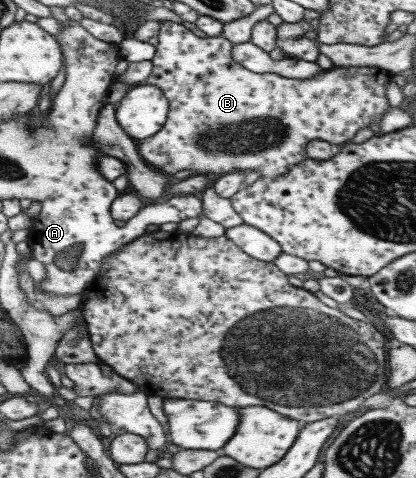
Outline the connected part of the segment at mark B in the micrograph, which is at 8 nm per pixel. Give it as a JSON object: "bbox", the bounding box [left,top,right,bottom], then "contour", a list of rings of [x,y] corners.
{"bbox":[136,23,390,178],"contour":[[[161,23],[156,39],[151,72],[143,83],[160,88],[169,106],[160,131],[136,144],[142,161],[163,174],[189,169],[192,175],[205,173],[211,178],[234,171],[258,171],[260,176],[276,177],[306,159],[305,147],[310,140],[348,142],[358,129],[372,122],[378,124],[388,107],[384,89],[390,72],[385,69],[331,67],[314,77],[297,80],[276,73],[252,73],[233,60],[227,39],[198,37],[178,23]]]}

